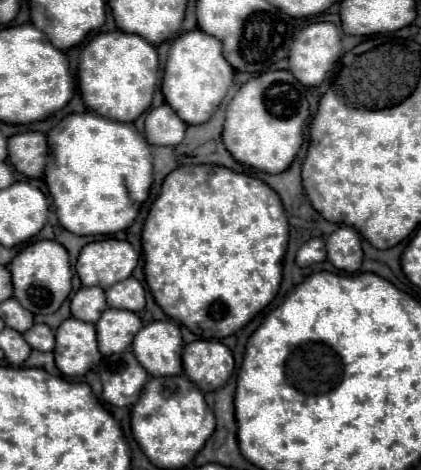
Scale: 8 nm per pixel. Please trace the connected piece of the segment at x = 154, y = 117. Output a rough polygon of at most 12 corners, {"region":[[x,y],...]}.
{"region":[[168,104],[146,114],[150,144],[176,146],[186,124]]}

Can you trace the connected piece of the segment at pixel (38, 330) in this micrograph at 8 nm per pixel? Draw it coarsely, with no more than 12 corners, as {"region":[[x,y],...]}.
{"region":[[34,324],[24,340],[42,352],[54,348],[54,332]]}

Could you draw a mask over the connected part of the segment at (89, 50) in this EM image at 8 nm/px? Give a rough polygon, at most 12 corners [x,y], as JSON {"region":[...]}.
{"region":[[120,30],[80,54],[98,116],[134,122],[152,104],[156,46]]}

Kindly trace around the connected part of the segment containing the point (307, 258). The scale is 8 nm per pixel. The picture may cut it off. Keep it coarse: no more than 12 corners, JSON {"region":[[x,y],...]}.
{"region":[[324,240],[304,242],[296,254],[296,264],[306,268],[326,260]]}

